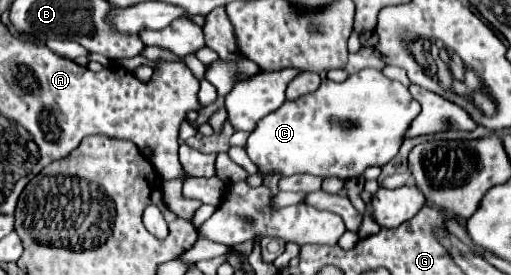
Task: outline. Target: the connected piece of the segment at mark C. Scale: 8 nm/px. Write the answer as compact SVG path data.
M364 68L340 84L324 78L316 92L296 100L286 100L278 110L266 114L250 132L246 154L262 174L314 174L322 180L332 176L350 180L360 176L368 166L384 166L388 160L392 160L404 140L406 128L418 112L420 104L410 96L406 86L388 80L380 70Z

